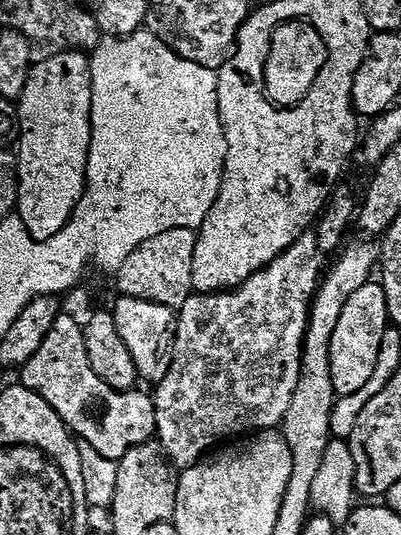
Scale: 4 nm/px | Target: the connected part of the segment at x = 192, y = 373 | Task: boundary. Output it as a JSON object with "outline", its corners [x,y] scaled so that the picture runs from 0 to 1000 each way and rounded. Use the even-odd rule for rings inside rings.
{"outline":[[[773,428],[758,432],[703,477],[686,480],[676,495],[628,514],[603,536],[546,544],[539,551],[484,548],[451,572],[426,690],[416,690],[416,705],[389,718],[392,738],[379,740],[392,766],[389,819],[434,875],[484,873],[564,824],[691,802],[708,793],[716,764],[726,764],[726,742],[736,742],[746,720],[771,578],[805,521],[800,490],[805,479],[791,462],[791,436]]]}

